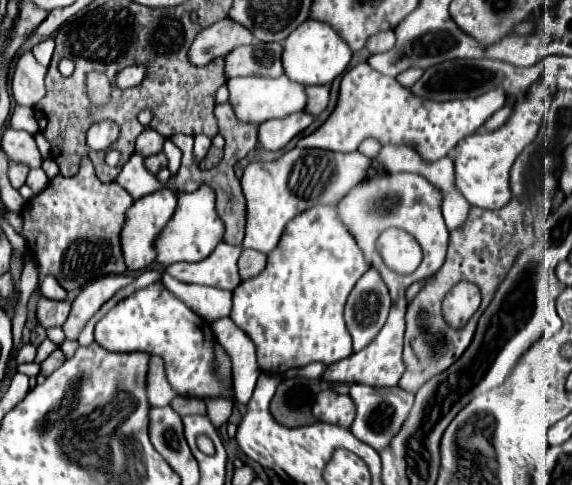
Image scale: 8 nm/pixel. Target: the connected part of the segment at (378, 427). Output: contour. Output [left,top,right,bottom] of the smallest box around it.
[349,384,413,452]

